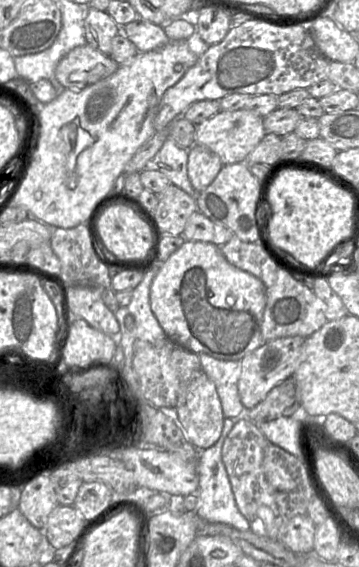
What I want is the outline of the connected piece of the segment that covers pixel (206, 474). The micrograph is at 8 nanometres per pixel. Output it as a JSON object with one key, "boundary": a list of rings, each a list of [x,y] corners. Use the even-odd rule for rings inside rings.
{"boundary":[[[244,407],[244,410],[237,417],[224,418],[224,425],[220,438],[213,446],[205,449],[204,451],[199,451],[199,457],[197,460],[199,486],[196,492],[198,497],[195,509],[196,514],[204,521],[227,524],[240,531],[250,530],[250,525],[236,505],[231,483],[222,460],[222,447],[233,426],[240,420],[249,419],[247,417],[248,410],[250,409],[246,409]]]}

